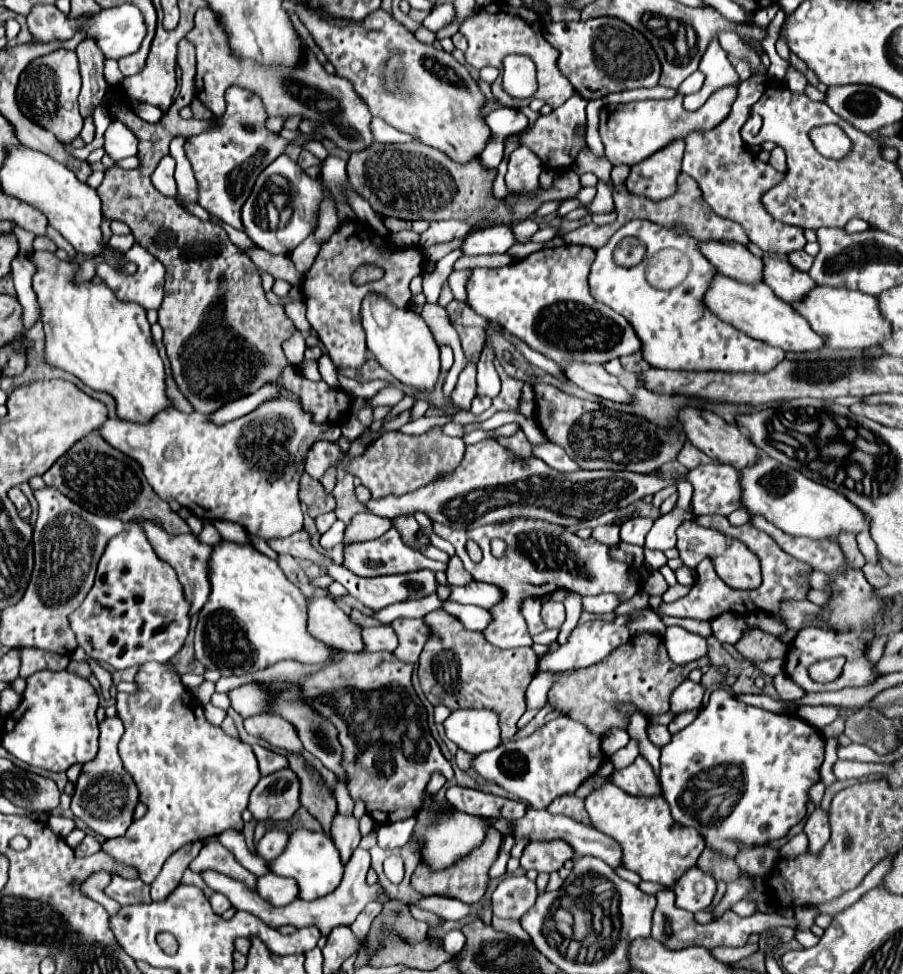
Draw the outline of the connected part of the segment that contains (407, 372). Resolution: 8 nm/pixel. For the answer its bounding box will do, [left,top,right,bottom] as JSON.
[361,295,441,393]

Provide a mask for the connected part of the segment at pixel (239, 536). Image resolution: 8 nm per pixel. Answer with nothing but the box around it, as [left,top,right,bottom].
[213,521,251,545]

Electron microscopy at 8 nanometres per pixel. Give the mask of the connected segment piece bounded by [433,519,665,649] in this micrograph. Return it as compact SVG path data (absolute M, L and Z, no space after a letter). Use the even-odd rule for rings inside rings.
M515 519L511 523L489 525L483 529L451 529L451 527L445 527L441 523L433 523L433 531L439 537L447 539L455 547L465 569L473 575L475 581L497 585L503 591L503 599L495 607L491 607L491 613L483 607L477 607L477 605L459 605L459 603L443 601L443 609L447 613L455 615L467 629L485 629L487 623L491 623L485 629L485 637L487 637L487 641L491 639L491 643L497 647L503 647L503 649L525 647L525 645L533 645L533 641L543 643L543 645L553 643L559 635L559 631L555 631L555 629L551 629L551 631L547 629L531 639L531 635L525 627L525 619L519 613L519 603L525 597L541 597L541 595L553 593L555 589L571 589L571 591L577 591L581 595L621 593L623 601L632 597L621 603L614 611L615 615L621 615L637 609L637 611L633 611L635 619L631 623L631 635L637 635L637 633L663 635L665 633L665 625L663 625L659 615L655 615L651 609L640 609L649 607L649 595L645 591L637 593L637 585L627 577L629 565L611 559L609 547L595 541L593 537L581 539L575 533L565 531L559 525L551 525L545 521L533 521L533 519ZM493 537L499 537L507 543L507 553L503 557L491 555L489 541ZM465 539L473 539L481 547L483 559L479 563L473 563L469 559L469 555L465 553ZM491 615L493 615L493 621L491 621Z

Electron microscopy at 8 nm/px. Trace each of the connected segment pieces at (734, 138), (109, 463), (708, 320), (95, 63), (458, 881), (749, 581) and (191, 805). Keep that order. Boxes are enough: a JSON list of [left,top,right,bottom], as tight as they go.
[[683,75,807,255],[43,431,191,535],[589,219,785,371],[75,39,109,117],[411,829,503,903],[677,521,761,589],[103,663,261,883]]

